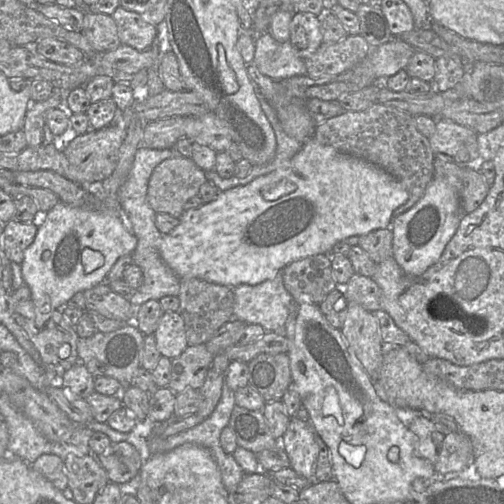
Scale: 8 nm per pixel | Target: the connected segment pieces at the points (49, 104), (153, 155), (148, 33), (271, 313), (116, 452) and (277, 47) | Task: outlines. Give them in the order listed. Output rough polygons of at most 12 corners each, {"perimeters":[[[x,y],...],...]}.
{"perimeters":[[[61,92],[29,104],[23,126],[27,146],[42,144],[45,113],[57,108]],[[140,146],[118,196],[137,237],[133,263],[144,281],[134,307],[178,296],[180,278],[160,254],[163,234],[148,183],[173,148]],[[119,6],[111,15],[122,45],[143,51],[157,27]],[[279,275],[234,292],[234,319],[275,332],[293,298]],[[128,442],[95,457],[109,481],[135,483],[145,461]],[[256,36],[253,63],[273,80],[304,76],[289,41]]]}

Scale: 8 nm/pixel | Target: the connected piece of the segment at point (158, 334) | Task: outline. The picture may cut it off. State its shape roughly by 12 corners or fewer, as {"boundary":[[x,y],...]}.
{"boundary":[[165,312],[153,335],[161,356],[189,346],[179,312]]}

